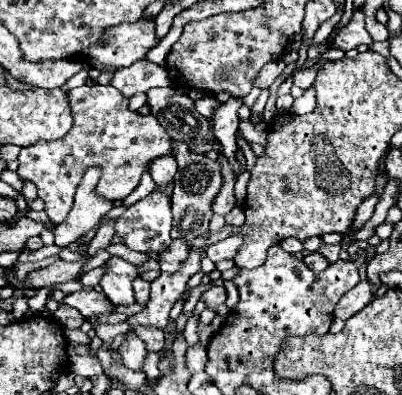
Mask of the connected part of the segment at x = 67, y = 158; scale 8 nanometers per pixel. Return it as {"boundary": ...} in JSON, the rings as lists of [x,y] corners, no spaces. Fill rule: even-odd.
{"boundary":[[[80,86],[68,92],[68,104],[74,116],[72,130],[52,142],[36,142],[22,148],[18,156],[18,174],[38,186],[38,198],[46,204],[46,214],[54,224],[66,220],[74,204],[74,192],[88,166],[102,166],[102,178],[96,194],[106,200],[126,198],[138,184],[152,160],[172,154],[172,138],[152,116],[142,116],[128,108],[128,100],[114,86]]]}

